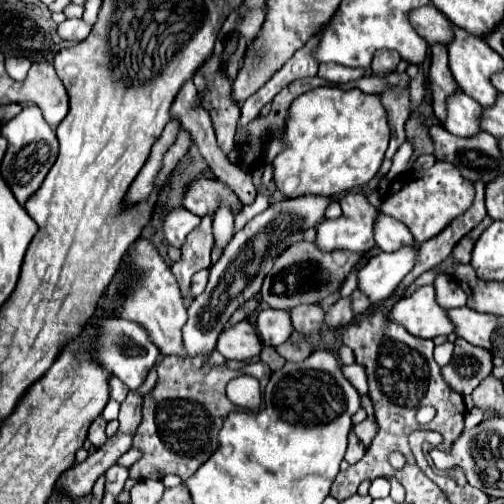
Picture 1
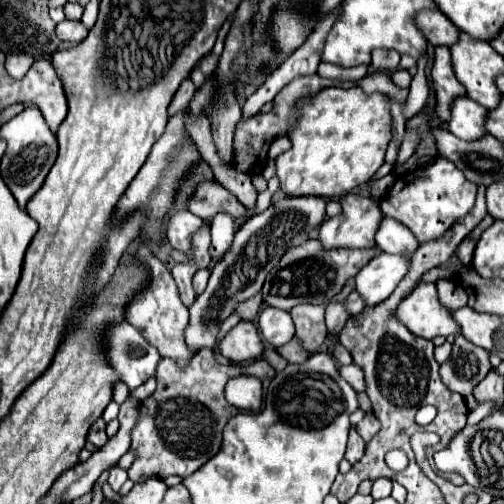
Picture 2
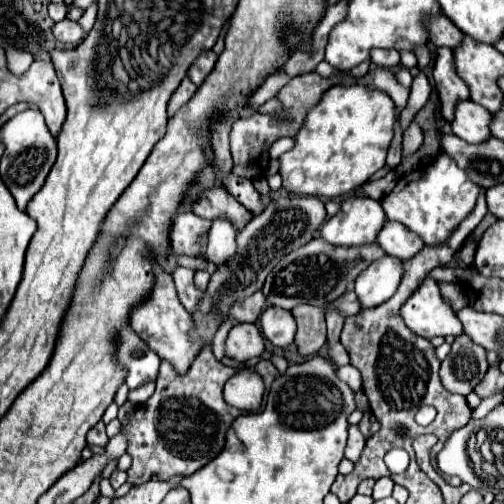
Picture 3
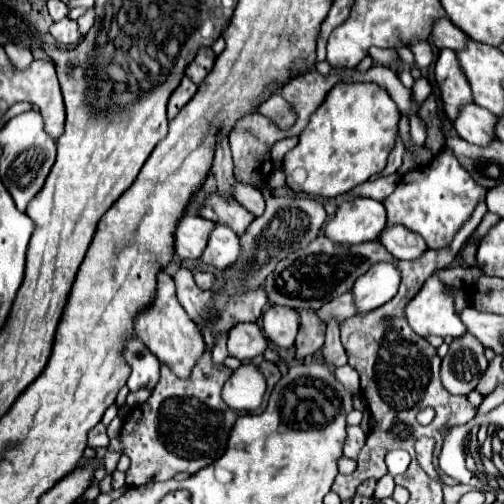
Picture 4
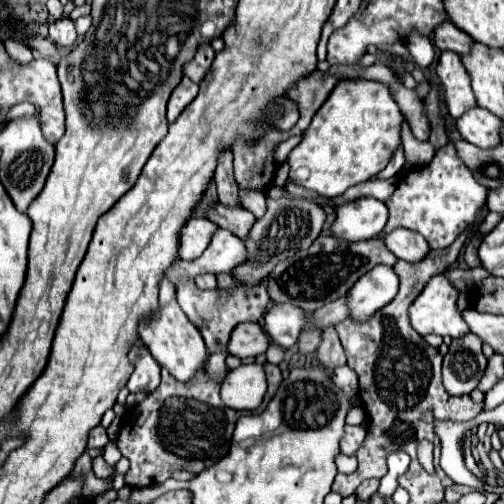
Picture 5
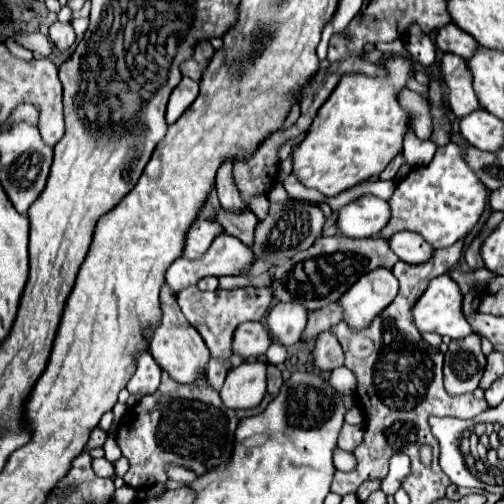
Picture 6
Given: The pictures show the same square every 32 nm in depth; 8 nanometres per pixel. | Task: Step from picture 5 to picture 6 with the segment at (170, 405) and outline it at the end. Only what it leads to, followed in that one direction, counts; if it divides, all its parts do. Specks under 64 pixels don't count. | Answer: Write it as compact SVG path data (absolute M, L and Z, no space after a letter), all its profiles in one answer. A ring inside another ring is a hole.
M162 372L160 388L138 400L132 410L128 408L116 430L116 442L122 456L128 458L130 470L124 474L124 482L134 490L150 488L166 478L164 466L168 462L182 464L184 468L202 476L204 472L224 464L232 456L234 432L242 414L224 408L216 390L212 390L206 378L196 384L178 384L166 372Z

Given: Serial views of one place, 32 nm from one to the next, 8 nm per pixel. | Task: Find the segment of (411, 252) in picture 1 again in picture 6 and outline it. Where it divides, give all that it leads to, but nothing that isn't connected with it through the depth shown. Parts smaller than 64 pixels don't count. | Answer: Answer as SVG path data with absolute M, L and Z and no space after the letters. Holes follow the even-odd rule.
M376 268L374 272L364 274L348 292L338 300L342 308L342 320L352 330L364 330L372 324L398 292L396 276L386 268Z

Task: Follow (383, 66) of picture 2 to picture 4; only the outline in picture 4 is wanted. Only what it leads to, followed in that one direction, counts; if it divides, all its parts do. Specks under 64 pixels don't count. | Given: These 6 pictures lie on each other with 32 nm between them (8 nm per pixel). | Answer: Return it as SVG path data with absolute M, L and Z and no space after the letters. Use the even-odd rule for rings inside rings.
M370 48L368 52L378 64L384 64L384 66L390 66L392 62L396 64L398 62L398 54L394 50L384 50L384 48Z

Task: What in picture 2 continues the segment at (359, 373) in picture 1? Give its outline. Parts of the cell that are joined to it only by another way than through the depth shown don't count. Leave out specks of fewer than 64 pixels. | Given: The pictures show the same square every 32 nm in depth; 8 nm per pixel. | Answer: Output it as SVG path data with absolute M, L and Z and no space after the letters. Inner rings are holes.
M350 364L350 366L340 366L340 376L346 380L357 393L365 392L366 384L364 374L358 366L354 366L354 364Z

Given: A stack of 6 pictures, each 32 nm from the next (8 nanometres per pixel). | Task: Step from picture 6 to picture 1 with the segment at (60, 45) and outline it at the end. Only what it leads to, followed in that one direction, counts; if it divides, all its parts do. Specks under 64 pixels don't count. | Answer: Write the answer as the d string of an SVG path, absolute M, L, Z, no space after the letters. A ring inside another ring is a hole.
M64 20L62 24L58 24L58 36L62 40L70 40L70 42L82 42L88 38L92 26L88 26L84 20Z

